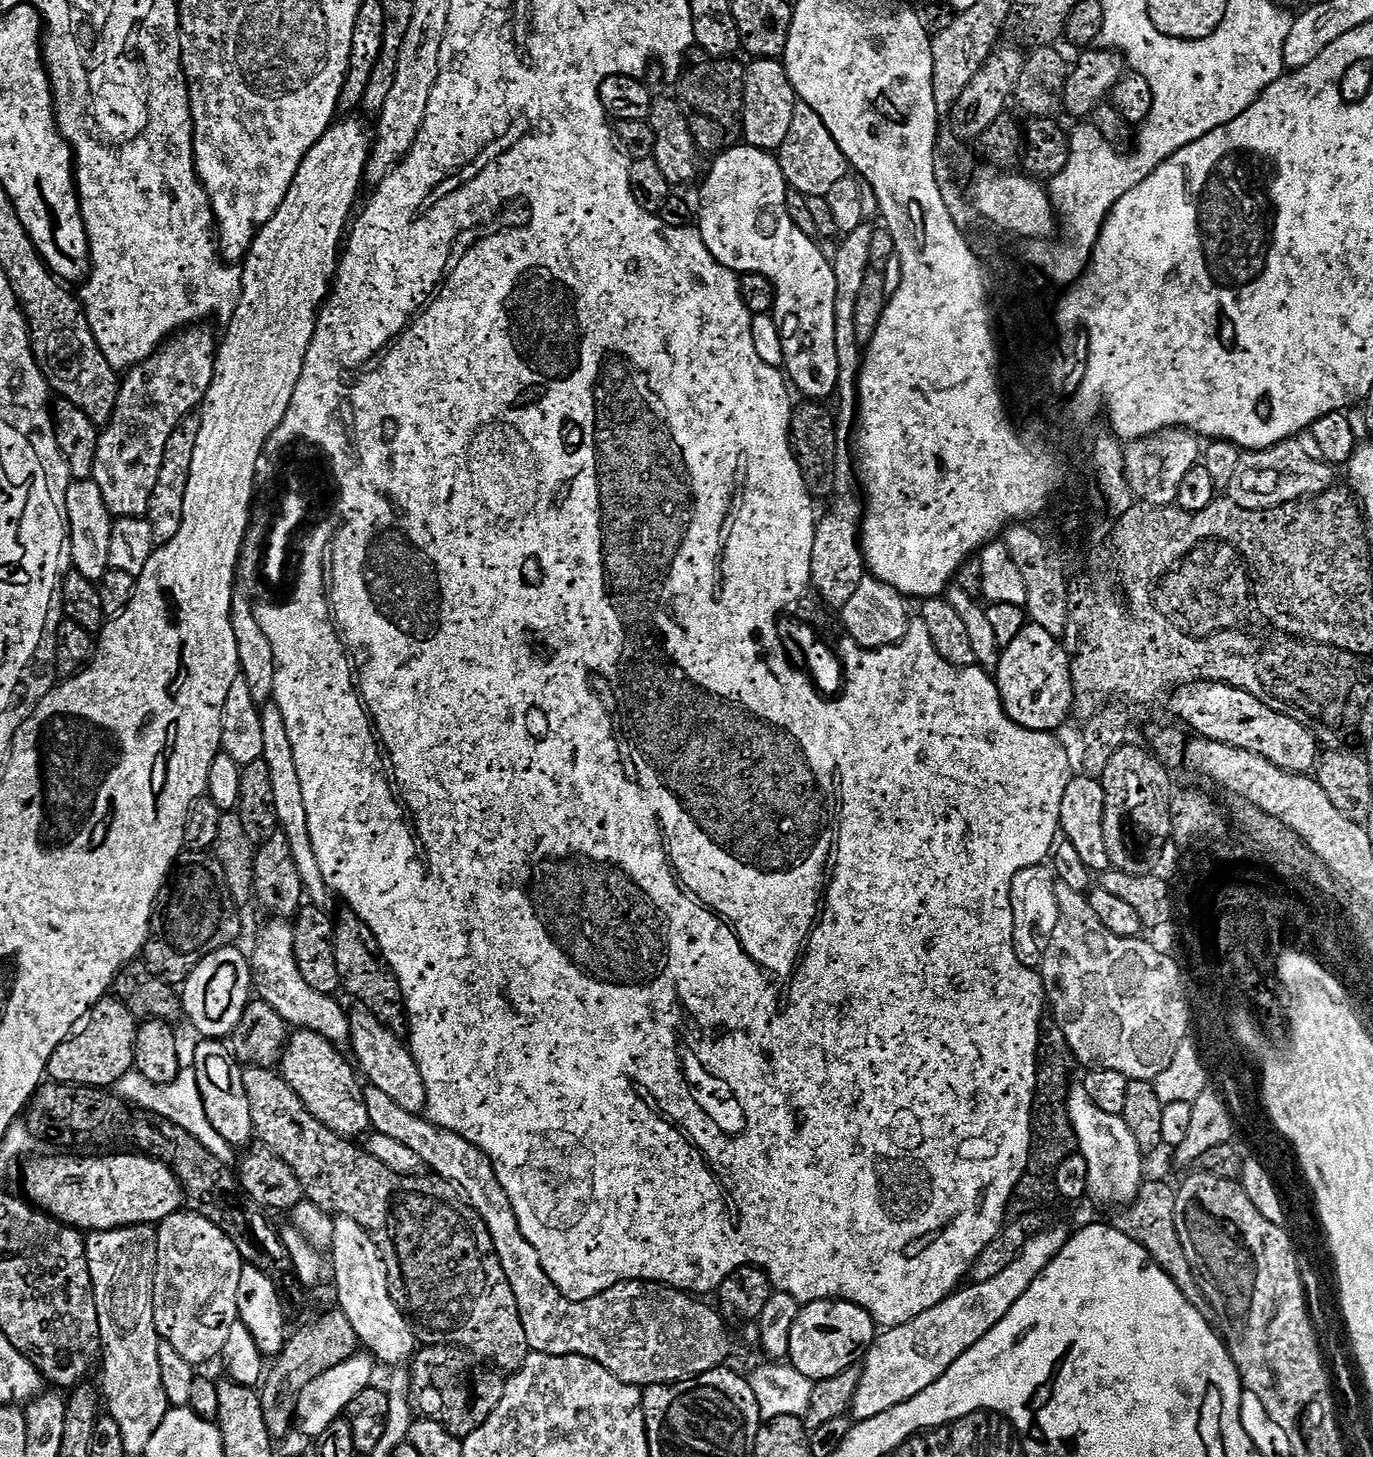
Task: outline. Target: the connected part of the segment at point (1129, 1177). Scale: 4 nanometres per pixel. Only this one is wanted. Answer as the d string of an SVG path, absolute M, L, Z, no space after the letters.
M1080 1082L1073 1083L1068 1089L1068 1117L1074 1126L1079 1155L1086 1158L1087 1199L1092 1199L1104 1208L1116 1208L1115 1210L1134 1203L1140 1188L1146 1182L1146 1156L1140 1151L1138 1142L1134 1142L1134 1134L1130 1134L1130 1126L1126 1126L1124 1117L1098 1110L1098 1106L1090 1102L1090 1094L1086 1094L1083 1083Z

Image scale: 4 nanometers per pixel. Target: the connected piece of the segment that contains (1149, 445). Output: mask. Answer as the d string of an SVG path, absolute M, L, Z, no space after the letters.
M1166 428L1163 432L1133 440L1124 448L1124 479L1141 505L1167 508L1175 505L1182 478L1201 460L1201 437L1182 428Z

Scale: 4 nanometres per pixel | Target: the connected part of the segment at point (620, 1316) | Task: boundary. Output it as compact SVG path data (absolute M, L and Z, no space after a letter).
M364 1088L364 1105L375 1131L410 1146L410 1150L414 1150L414 1154L422 1158L425 1169L456 1185L460 1195L482 1218L482 1222L486 1222L486 1230L490 1230L498 1260L510 1282L510 1290L514 1290L514 1302L518 1302L522 1330L526 1330L526 1342L531 1351L545 1352L551 1356L585 1356L606 1366L606 1370L610 1370L610 1374L614 1374L622 1382L637 1386L675 1384L678 1380L690 1380L693 1376L712 1372L725 1363L724 1359L732 1352L732 1340L728 1337L729 1325L715 1307L707 1308L700 1301L703 1299L681 1292L679 1288L669 1288L666 1284L653 1284L647 1280L627 1280L624 1284L611 1288L606 1295L582 1301L567 1300L554 1286L554 1282L550 1282L546 1270L542 1270L538 1250L534 1250L534 1246L526 1242L518 1226L514 1206L506 1190L502 1190L502 1184L498 1182L492 1160L481 1148L466 1142L466 1138L450 1130L435 1128L419 1115L402 1110L398 1102L392 1101L377 1088Z

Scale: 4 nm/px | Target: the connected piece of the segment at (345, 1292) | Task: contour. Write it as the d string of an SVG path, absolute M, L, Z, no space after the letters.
M336 1220L330 1249L330 1274L336 1279L336 1300L339 1311L350 1318L354 1334L361 1345L382 1365L400 1366L411 1361L418 1348L416 1329L398 1310L388 1289L388 1267L374 1238L358 1222Z

